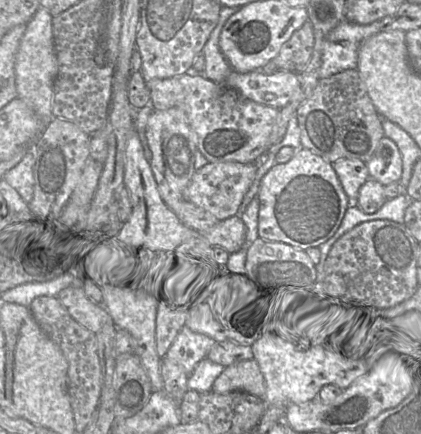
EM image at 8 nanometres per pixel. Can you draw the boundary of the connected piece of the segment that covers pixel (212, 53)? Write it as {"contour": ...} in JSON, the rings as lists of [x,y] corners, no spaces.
{"contour":[[[222,7],[218,23],[202,51],[205,58],[205,77],[219,84],[223,84],[233,71],[228,59],[221,51],[219,45],[220,34],[226,21],[240,8],[241,7]]]}

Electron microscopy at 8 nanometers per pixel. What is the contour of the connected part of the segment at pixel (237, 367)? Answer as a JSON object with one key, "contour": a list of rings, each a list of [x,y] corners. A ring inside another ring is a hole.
{"contour":[[[245,360],[225,367],[212,386],[213,393],[226,394],[233,391],[264,397],[265,380],[257,360]]]}

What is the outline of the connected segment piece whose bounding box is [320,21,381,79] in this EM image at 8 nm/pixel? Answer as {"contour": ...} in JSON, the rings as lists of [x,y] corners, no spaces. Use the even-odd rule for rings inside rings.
{"contour":[[[380,21],[368,25],[343,22],[325,38],[320,78],[329,78],[348,69],[357,69],[360,45],[369,37],[381,32]]]}

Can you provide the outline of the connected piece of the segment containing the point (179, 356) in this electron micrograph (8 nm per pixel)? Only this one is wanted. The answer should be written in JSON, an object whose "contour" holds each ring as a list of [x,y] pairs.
{"contour":[[[188,326],[175,339],[165,357],[190,375],[195,366],[207,357],[216,343],[214,338],[201,334]]]}

